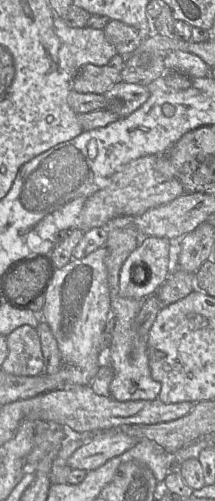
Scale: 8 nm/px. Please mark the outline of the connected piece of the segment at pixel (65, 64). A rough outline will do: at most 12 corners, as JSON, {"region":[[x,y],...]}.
{"region":[[58,16],[59,66],[71,79],[117,54],[103,29],[70,27]]}

